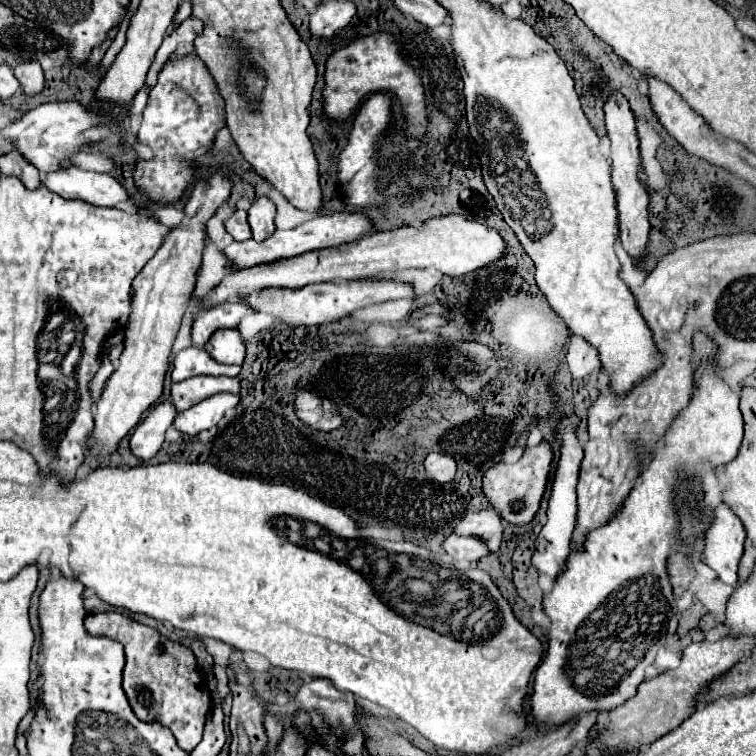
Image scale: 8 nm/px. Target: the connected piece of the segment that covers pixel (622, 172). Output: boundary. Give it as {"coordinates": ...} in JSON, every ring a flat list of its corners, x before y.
{"coordinates":[[613,89,609,93,605,105,605,125,607,125,607,137,611,141,611,169,613,169,613,191,617,199,617,211,619,211,619,237,623,241,625,251,633,259,641,259,645,253,647,237,649,237,649,219,647,219,647,205,649,205,649,195,643,189,643,185,637,179,637,169,639,169,639,139,635,135,635,119,629,109,627,99]]}

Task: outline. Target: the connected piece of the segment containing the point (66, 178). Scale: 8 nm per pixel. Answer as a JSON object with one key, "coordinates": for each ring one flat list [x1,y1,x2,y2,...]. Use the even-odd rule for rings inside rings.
{"coordinates":[[65,165,65,169,45,173,41,185,65,199,81,199,97,207,117,207,129,199,125,189,111,175,85,171,75,165]]}

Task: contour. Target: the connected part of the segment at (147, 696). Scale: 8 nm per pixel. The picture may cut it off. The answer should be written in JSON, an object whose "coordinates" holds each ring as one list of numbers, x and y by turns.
{"coordinates":[[97,613,85,617,85,629,91,635,115,637,125,647,125,677,123,689,127,693,129,705,141,721,159,721,169,727,177,739,177,745,191,751,199,745,205,715,211,709,211,691,207,689,205,677,197,667,193,651,161,635,157,629,145,627,123,613]]}

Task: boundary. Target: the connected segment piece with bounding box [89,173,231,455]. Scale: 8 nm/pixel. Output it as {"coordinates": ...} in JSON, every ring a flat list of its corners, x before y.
{"coordinates":[[213,173,209,179,199,179,187,193,183,221,171,229,161,249,133,281,133,307,131,319,125,329,125,351,119,357,119,367,109,377,103,395,97,401,95,429,89,439,91,443,103,443,103,455,117,449,119,441,137,425,141,413,151,403,155,403,163,391,167,357,171,353,173,339,179,331,181,317,187,311,189,299,193,295,197,279,195,273,201,265,205,223,213,217,219,205,229,199,229,191,231,183,219,173]]}

